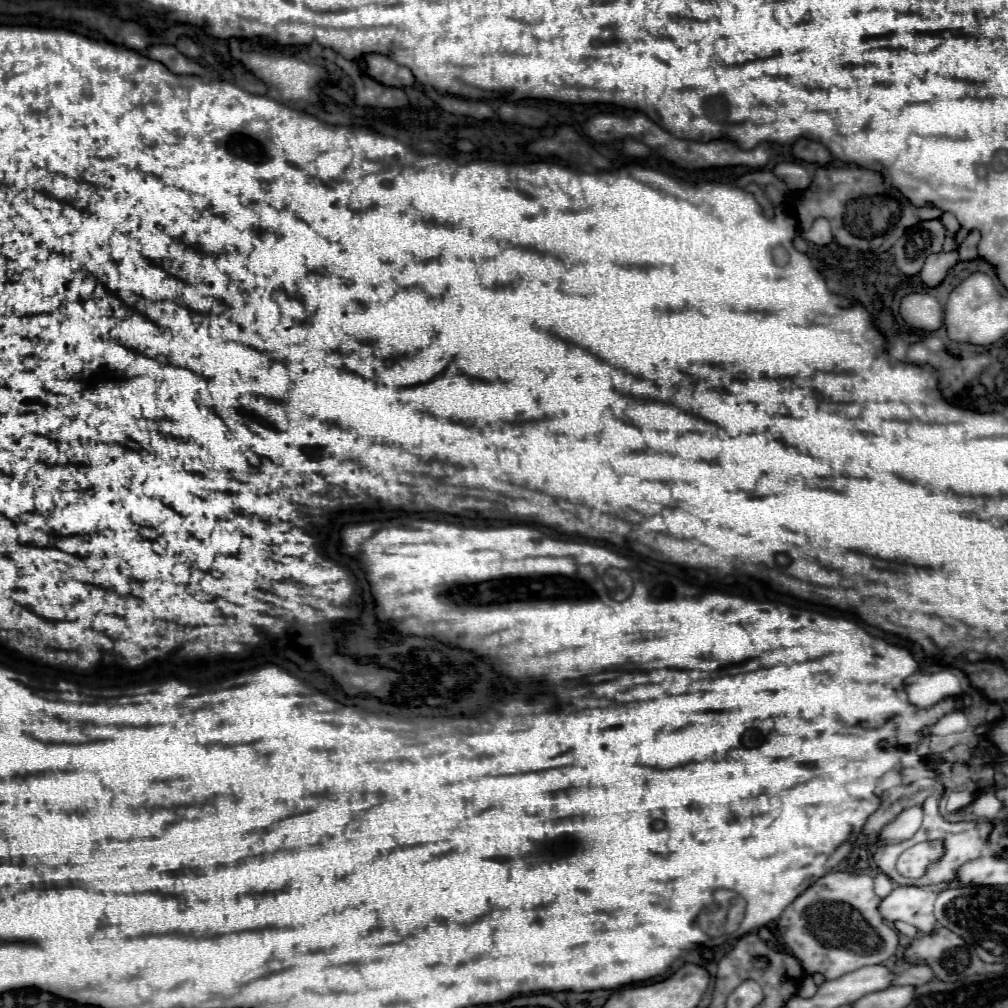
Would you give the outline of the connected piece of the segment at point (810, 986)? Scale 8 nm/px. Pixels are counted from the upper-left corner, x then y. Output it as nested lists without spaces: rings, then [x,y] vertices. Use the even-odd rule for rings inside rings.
[[[806,972],[804,980],[802,980],[800,988],[798,988],[798,994],[800,994],[802,998],[810,998],[810,996],[814,996],[814,994],[816,994],[816,990],[818,990],[818,986],[814,984],[814,980],[812,980],[812,974],[810,974],[810,972]]]

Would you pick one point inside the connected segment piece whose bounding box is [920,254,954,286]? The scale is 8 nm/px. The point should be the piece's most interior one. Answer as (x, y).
(933, 273)

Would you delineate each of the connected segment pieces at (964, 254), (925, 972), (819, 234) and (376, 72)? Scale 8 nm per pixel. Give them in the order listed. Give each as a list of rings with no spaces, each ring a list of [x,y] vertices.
[[[966,236],[964,242],[958,244],[958,254],[960,254],[960,260],[974,260],[978,258],[978,250],[976,250],[976,244],[978,244],[980,236]]]
[[[920,964],[920,966],[910,966],[902,974],[898,974],[892,980],[892,986],[920,986],[920,984],[926,984],[930,980],[934,980],[932,970],[924,964]]]
[[[818,218],[814,222],[814,226],[804,232],[804,236],[816,244],[828,244],[832,240],[832,230],[830,230],[830,222],[826,218]]]
[[[370,54],[366,56],[368,62],[368,74],[378,80],[380,84],[386,86],[398,86],[398,88],[406,88],[414,84],[414,76],[408,68],[398,66],[394,60],[390,60],[388,56],[382,54]]]

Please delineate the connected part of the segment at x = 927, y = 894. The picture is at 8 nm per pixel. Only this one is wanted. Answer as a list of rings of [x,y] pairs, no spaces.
[[[896,886],[880,900],[880,916],[886,922],[908,922],[922,932],[932,932],[936,918],[932,914],[936,892],[918,886]]]

